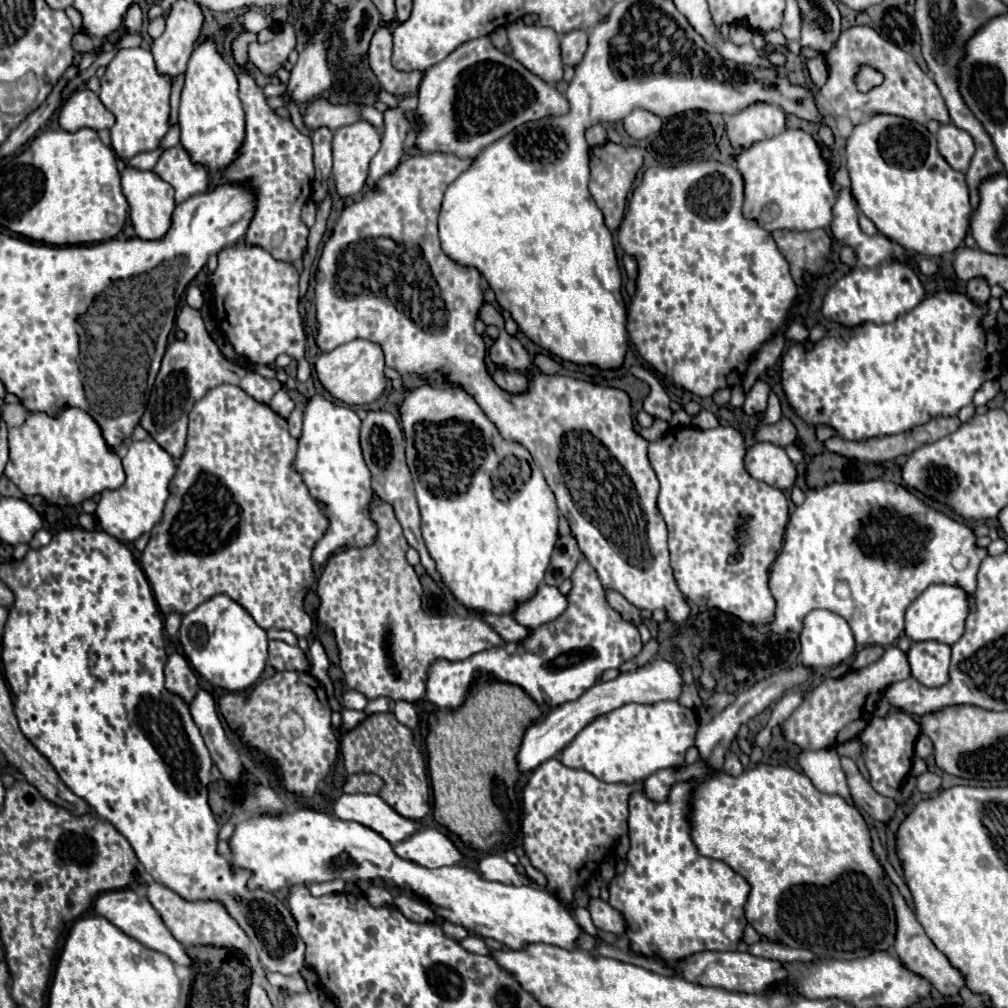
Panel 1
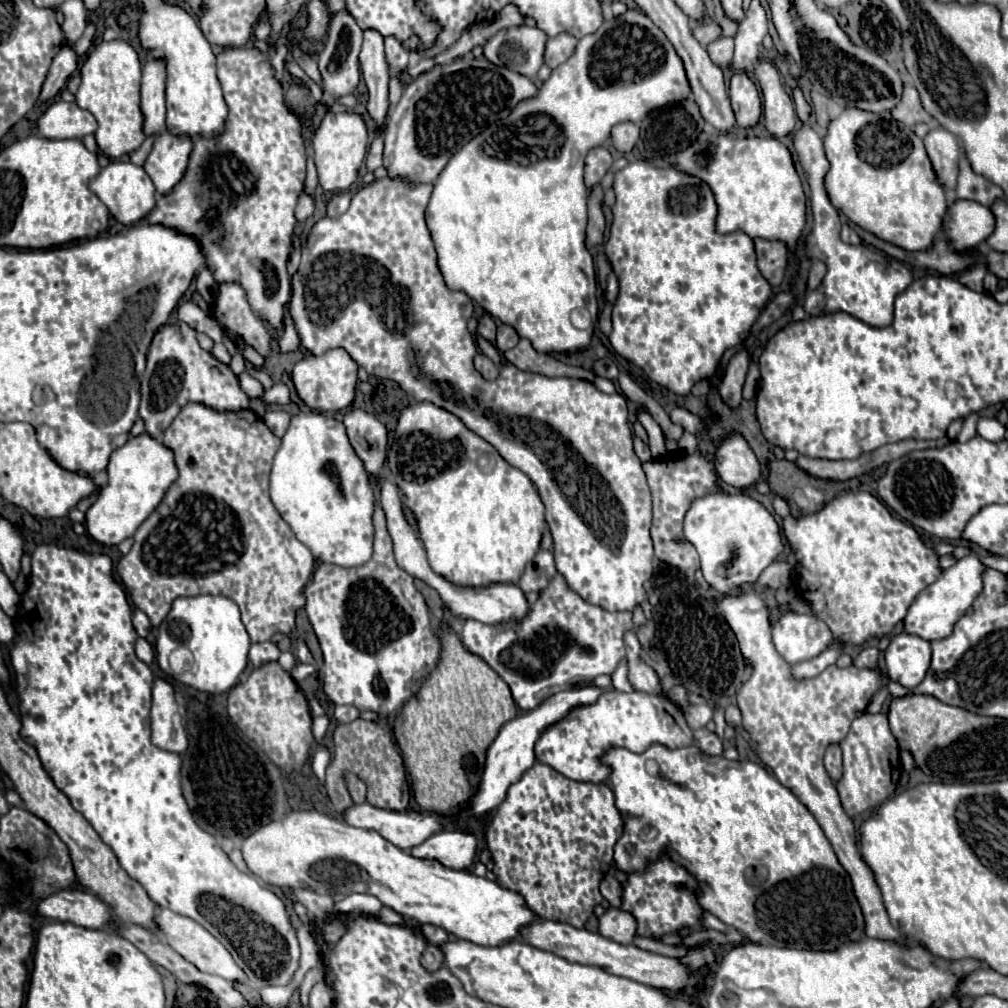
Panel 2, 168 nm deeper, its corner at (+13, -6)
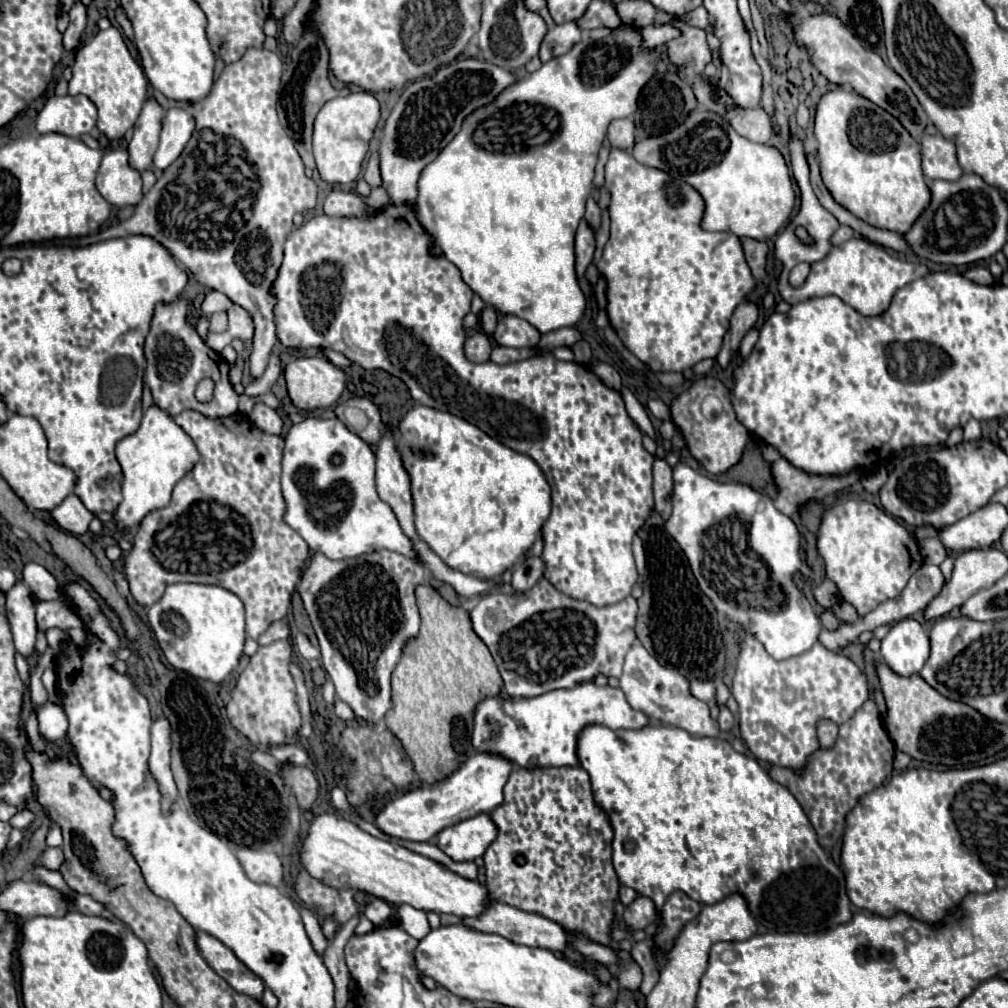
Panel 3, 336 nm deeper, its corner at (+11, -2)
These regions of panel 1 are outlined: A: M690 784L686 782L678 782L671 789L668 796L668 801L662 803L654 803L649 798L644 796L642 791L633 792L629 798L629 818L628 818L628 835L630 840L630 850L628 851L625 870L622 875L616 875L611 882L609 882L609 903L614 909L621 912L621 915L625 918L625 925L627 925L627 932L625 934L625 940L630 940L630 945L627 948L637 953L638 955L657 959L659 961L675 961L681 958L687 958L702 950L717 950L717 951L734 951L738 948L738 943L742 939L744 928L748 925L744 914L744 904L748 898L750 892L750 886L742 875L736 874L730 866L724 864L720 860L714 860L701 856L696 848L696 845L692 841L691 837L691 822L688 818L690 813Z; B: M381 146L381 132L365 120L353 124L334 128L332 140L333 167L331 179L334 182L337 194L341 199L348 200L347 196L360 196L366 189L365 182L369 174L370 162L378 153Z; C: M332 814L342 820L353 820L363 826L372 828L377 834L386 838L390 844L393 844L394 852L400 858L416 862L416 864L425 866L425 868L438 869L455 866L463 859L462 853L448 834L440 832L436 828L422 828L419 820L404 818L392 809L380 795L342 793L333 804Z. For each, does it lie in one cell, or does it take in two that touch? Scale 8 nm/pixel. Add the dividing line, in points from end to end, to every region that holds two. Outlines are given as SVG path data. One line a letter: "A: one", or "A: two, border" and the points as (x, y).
A: one
B: one
C: two, border (421, 829), (407, 837), (393, 845)

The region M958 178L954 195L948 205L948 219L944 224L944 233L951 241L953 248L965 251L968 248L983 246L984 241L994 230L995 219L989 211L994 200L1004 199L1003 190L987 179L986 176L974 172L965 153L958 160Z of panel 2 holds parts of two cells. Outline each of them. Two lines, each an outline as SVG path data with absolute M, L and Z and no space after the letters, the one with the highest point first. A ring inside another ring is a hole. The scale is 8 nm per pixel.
M965 153L958 160L958 178L952 200L970 200L972 203L990 206L994 200L1004 199L1003 190L987 179L986 176L974 172Z
M970 200L949 202L944 233L956 250L965 251L968 248L983 246L994 226L995 219L989 207L972 203Z

